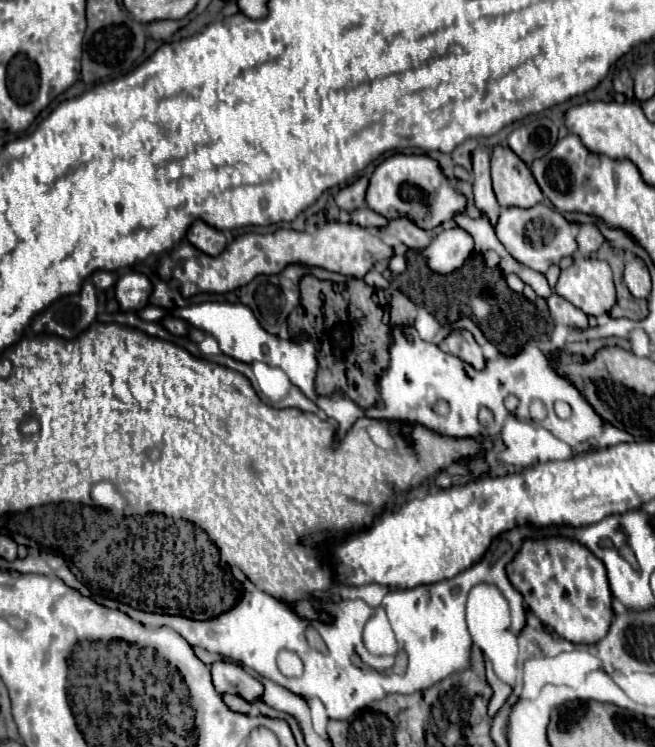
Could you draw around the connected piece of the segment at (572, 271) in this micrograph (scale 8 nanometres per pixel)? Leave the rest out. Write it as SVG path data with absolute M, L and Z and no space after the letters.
M574 258L574 264L562 270L554 290L588 316L600 316L616 302L612 270L608 262L596 258Z

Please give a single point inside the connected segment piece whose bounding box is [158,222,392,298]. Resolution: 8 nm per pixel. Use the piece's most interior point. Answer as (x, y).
(346, 249)

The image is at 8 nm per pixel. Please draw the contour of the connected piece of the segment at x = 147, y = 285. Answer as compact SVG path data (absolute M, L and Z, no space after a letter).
M128 272L116 282L116 300L124 312L138 312L146 308L152 294L152 282L140 272Z

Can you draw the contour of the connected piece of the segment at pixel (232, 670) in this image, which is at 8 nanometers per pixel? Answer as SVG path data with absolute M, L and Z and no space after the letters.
M218 660L212 664L212 682L218 694L238 694L248 702L260 698L262 684L234 662Z

